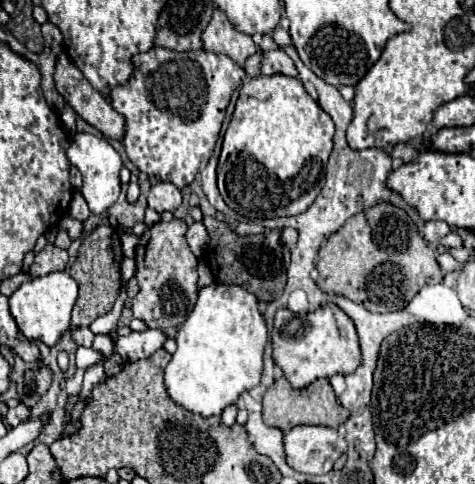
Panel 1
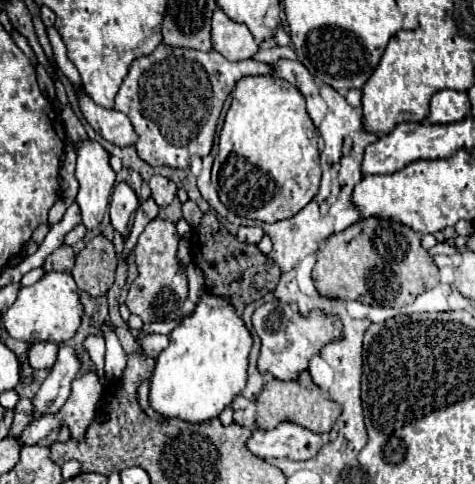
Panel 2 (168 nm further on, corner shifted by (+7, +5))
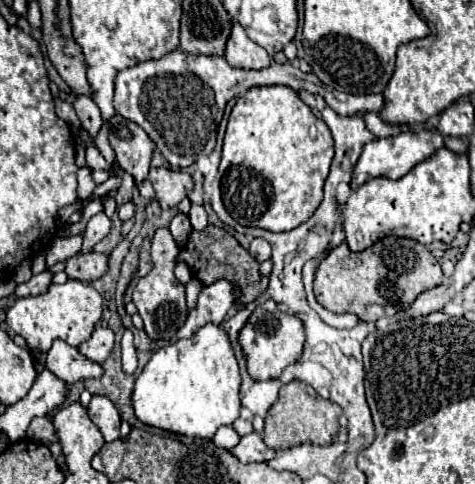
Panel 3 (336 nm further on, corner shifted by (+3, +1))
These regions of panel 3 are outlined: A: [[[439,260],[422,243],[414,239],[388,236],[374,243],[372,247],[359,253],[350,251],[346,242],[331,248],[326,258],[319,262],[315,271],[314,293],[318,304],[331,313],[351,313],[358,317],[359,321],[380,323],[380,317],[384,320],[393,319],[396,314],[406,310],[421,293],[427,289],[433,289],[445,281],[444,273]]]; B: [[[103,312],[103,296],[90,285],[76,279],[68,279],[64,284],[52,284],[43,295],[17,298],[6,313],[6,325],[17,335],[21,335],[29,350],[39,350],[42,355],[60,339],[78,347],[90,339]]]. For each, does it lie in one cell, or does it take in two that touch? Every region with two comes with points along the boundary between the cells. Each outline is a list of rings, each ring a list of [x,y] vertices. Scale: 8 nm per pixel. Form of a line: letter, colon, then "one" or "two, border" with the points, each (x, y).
A: one
B: one

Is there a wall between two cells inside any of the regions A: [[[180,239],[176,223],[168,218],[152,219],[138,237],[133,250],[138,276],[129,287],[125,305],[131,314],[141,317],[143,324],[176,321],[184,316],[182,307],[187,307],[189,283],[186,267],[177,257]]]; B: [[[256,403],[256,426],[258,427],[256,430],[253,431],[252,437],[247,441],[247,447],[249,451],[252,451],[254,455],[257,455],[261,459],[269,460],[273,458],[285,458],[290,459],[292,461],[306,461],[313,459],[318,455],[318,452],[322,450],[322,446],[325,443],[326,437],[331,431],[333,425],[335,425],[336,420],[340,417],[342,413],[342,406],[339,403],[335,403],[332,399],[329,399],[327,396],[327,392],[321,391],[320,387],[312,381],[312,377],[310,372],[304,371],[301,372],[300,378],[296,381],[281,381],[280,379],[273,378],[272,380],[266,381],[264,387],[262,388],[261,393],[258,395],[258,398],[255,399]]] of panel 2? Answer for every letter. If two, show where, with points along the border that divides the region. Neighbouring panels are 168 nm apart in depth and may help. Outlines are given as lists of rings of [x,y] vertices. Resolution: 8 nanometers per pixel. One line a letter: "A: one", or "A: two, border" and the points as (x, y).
A: one
B: two, border (258, 428), (273, 428), (287, 420), (320, 432), (324, 436)

